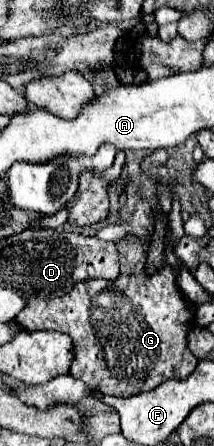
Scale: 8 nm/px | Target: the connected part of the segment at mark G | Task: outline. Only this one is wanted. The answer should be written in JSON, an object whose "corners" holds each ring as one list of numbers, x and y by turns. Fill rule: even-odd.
{"corners":[[164,267,160,273,154,275,120,275,116,281,80,281,64,297,30,299,24,311,16,315,16,323,26,331,52,329,70,335,74,341,76,355,70,365,70,375,82,379,88,387,100,389,104,395,116,397,130,397,142,391,152,391,166,379,184,379,196,369,198,359,188,351,186,345,186,335,192,325,192,319,194,311,178,291,176,275,170,267]]}

